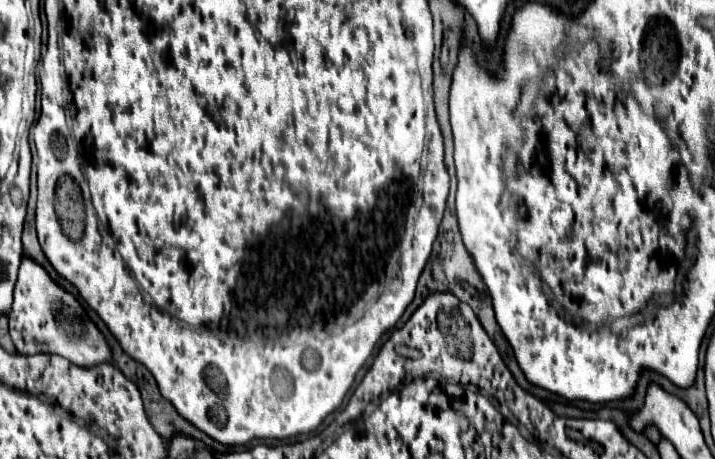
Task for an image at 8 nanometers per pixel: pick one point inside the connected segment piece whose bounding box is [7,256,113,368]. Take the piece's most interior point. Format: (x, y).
(37, 320)

